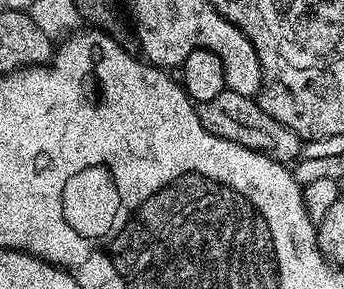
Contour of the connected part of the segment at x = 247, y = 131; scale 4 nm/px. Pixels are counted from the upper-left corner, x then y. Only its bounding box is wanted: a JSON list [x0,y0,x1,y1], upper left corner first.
[197,90,303,164]

